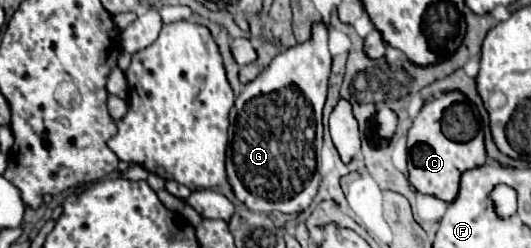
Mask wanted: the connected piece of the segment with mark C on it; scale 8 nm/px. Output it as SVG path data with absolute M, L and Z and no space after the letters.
M448 91L448 93L442 93L434 99L426 101L424 107L420 109L420 113L414 117L412 127L408 131L408 179L410 179L410 183L420 193L436 195L436 197L444 199L446 203L456 199L460 175L468 169L474 169L474 167L480 167L486 163L486 149L484 149L484 133L482 131L466 143L450 141L442 133L440 121L442 121L444 111L452 103L464 103L464 95L460 91Z

